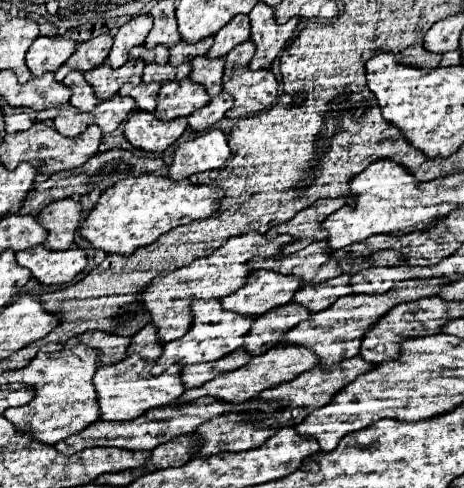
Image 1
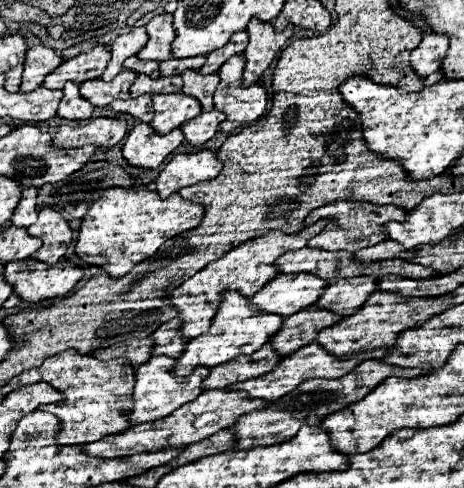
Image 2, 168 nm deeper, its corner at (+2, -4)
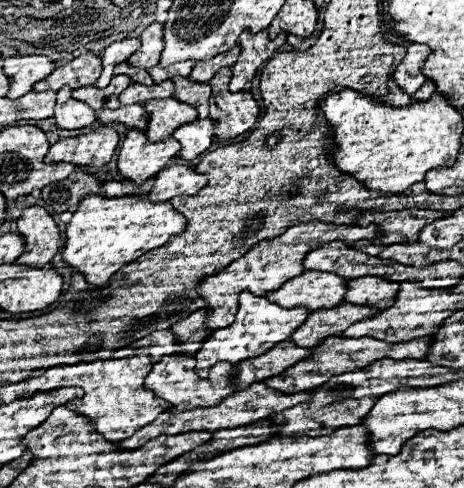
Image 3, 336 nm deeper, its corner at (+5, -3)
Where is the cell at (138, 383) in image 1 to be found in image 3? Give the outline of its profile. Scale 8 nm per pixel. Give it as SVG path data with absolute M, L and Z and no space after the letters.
M167 355L159 363L153 365L151 373L145 379L145 387L151 389L155 395L171 403L171 411L185 411L193 407L213 407L221 403L221 399L229 397L237 391L235 387L235 363L217 363L207 379L201 379L195 373L195 359L187 355Z

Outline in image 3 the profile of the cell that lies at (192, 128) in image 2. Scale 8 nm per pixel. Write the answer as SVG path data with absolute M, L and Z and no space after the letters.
M197 119L193 123L181 125L173 137L181 143L179 157L185 161L197 159L201 153L205 153L211 147L213 141L213 131L215 131L215 121L213 119Z

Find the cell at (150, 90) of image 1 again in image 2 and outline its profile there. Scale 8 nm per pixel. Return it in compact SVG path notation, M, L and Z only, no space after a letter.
M144 94L138 98L128 98L128 100L114 100L110 108L116 114L130 114L142 122L150 122L154 112L152 112L152 96Z

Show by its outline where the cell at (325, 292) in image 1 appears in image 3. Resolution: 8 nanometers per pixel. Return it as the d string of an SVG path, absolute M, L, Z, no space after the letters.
M359 277L349 281L349 289L345 301L385 309L393 299L397 299L399 283L381 279L381 277Z

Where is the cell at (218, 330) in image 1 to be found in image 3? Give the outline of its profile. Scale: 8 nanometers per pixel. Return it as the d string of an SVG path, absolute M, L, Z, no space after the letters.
M243 291L241 293L241 299L239 299L239 311L237 311L235 323L229 325L229 327L225 327L225 329L213 331L203 341L203 349L195 355L195 359L197 359L197 367L195 367L197 375L207 377L209 375L209 369L215 363L219 363L219 361L239 363L239 361L245 361L249 357L263 355L273 345L291 339L293 331L297 331L297 327L301 327L301 323L305 323L305 319L309 317L309 313L311 311L307 307L301 307L299 305L299 307L285 309L285 307L281 307L277 303L271 303L265 297L257 297L257 295L249 293L249 291Z

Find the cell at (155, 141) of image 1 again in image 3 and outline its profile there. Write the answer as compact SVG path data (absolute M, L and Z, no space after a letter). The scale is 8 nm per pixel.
M133 129L119 149L117 169L125 179L141 185L143 181L155 177L161 169L165 169L169 159L173 159L177 151L179 143L175 137L153 143L143 131Z

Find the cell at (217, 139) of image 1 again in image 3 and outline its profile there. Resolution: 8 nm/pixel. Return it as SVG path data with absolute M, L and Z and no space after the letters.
M173 165L165 167L155 177L155 187L149 193L149 199L153 203L165 203L177 195L197 195L205 185L207 185L207 175L197 173L193 167Z

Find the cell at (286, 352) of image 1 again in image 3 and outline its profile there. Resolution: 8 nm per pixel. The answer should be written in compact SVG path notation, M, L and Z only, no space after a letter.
M329 337L325 339L325 343L317 345L313 349L313 355L309 359L303 359L301 363L295 363L293 367L289 367L287 371L283 371L281 375L267 379L265 383L281 393L299 393L299 391L311 391L317 389L321 385L325 385L333 375L341 375L347 371L359 371L365 369L369 363L377 361L377 359L425 359L425 351L429 351L429 337L421 337L421 339L413 339L407 343L385 343L385 341L377 341L377 339L369 339L369 337L359 337L359 339L349 339L349 337Z

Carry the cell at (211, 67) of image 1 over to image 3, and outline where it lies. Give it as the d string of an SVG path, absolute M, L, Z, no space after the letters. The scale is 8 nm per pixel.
M173 77L175 83L173 97L181 103L187 103L197 109L199 119L209 117L209 95L211 95L211 85L209 83L195 83L187 77Z

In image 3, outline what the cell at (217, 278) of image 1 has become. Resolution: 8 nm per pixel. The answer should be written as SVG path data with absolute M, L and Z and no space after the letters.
M311 221L311 223L289 227L283 235L279 235L275 239L267 239L267 241L257 243L251 251L247 251L241 259L233 261L227 269L223 269L217 275L211 275L211 277L203 279L197 285L199 295L209 303L209 315L207 315L209 327L211 329L221 329L221 327L229 327L229 323L235 321L241 291L249 289L251 293L267 295L271 291L277 291L285 281L289 281L297 275L303 275L307 271L303 267L303 259L309 251L325 245L325 243L331 243L335 239L353 245L359 239L377 239L379 235L381 235L379 227L375 229L373 225L359 227L359 225L331 225L331 223Z

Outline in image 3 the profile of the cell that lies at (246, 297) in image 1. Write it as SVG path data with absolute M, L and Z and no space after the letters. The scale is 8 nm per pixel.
M307 271L297 279L283 283L283 287L279 291L269 293L267 299L281 307L305 305L309 311L317 311L341 305L345 301L345 291L347 279L333 273Z

